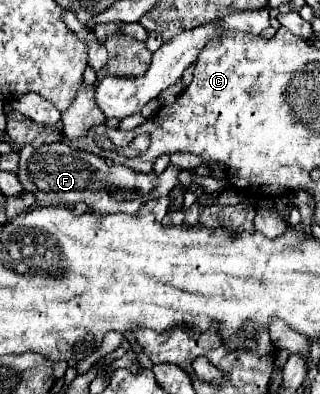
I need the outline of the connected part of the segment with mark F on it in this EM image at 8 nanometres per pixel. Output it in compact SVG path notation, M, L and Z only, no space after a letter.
M51 143L41 147L23 147L19 153L19 181L23 183L25 191L37 197L37 205L51 207L51 205L67 205L73 207L75 203L85 203L89 209L97 213L129 213L135 215L141 205L149 199L151 189L157 183L157 175L149 173L135 173L125 165L107 165L105 159L75 151L63 143Z

